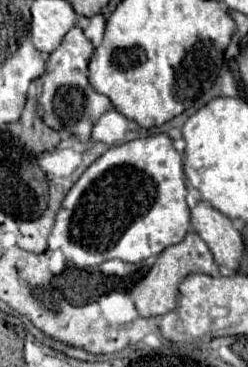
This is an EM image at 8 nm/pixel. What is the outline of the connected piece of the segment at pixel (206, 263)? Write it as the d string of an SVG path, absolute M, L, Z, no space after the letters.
M189 231L181 243L171 245L163 253L159 253L157 261L153 263L149 273L135 285L135 289L131 291L131 297L135 301L139 315L141 317L155 317L155 315L169 313L177 305L177 299L179 299L177 285L189 273L207 273L213 277L219 275L219 267L215 265L209 247L203 243L203 239L195 231Z

